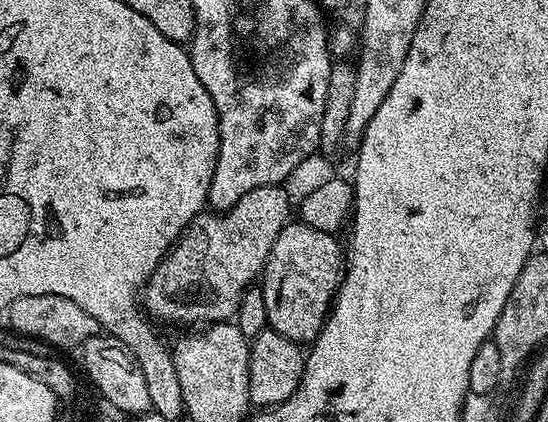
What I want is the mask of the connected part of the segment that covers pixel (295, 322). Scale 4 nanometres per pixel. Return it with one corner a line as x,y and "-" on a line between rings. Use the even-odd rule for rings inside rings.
290,223
285,226
283,231
279,231
279,239
275,239
275,247
271,247
271,255
265,264
263,280
259,287
263,291
263,299
267,303
267,319
269,320
268,328
275,330
279,335
298,343
312,343
321,333
321,328
325,326
325,319
329,315
329,310
337,296
337,290
343,280
343,249
337,246
338,238
331,233
315,231
315,227
307,227
300,223

